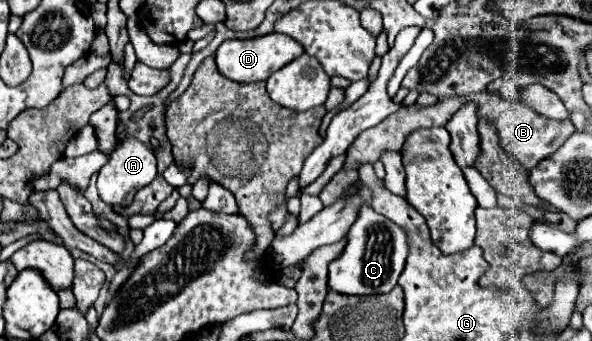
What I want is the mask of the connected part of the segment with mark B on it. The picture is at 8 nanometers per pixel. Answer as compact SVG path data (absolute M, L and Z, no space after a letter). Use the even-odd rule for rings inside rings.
M508 109L496 119L496 129L502 139L502 147L516 159L520 161L526 169L532 169L538 165L542 159L546 159L552 151L556 151L568 135L574 133L574 125L570 119L546 119L534 113L532 109Z

